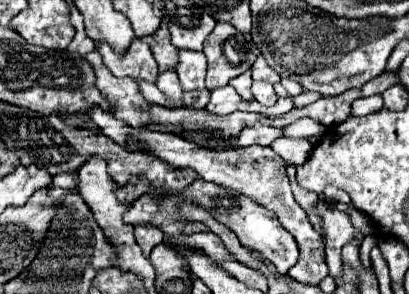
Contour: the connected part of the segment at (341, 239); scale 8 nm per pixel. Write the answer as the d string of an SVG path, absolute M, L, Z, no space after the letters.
M319 201L317 211L323 217L325 227L325 253L329 273L341 273L341 247L355 239L355 227L343 209L329 209L325 201Z

